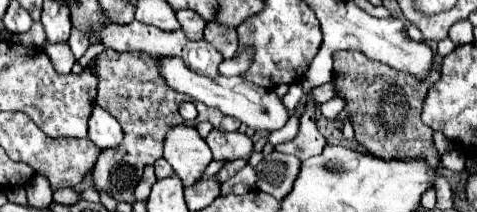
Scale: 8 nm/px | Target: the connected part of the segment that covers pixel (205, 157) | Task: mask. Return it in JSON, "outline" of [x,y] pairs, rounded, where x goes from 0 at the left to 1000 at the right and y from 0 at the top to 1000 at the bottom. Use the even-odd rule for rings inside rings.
{"outline":[[[367,590],[346,637],[346,731],[388,882],[400,882],[442,769],[442,712],[409,590]]]}

